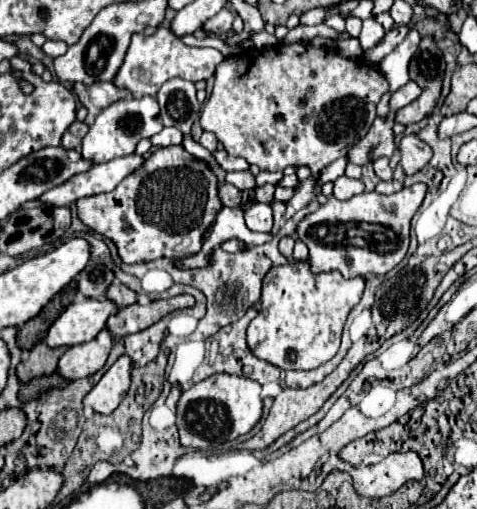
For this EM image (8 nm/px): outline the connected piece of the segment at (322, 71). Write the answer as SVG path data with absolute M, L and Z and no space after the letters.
M279 43L271 49L247 49L239 55L225 57L215 69L215 85L203 103L201 127L215 133L225 151L243 157L261 171L283 171L285 167L309 167L319 173L335 159L347 155L375 121L375 107L389 89L381 71L365 59L343 59L335 51L323 51L309 43Z

